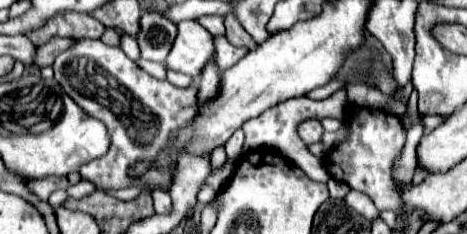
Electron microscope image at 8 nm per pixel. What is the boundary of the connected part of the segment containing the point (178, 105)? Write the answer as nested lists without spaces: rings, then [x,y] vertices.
[[[78,39],[74,47],[58,55],[54,61],[54,79],[62,89],[94,119],[106,123],[110,131],[110,151],[80,169],[82,179],[94,183],[98,189],[126,189],[126,187],[166,187],[172,183],[170,175],[142,175],[138,183],[126,179],[126,167],[134,159],[154,159],[166,139],[174,139],[174,131],[194,117],[196,85],[178,89],[168,81],[158,81],[142,71],[120,47],[104,45],[100,39]]]

